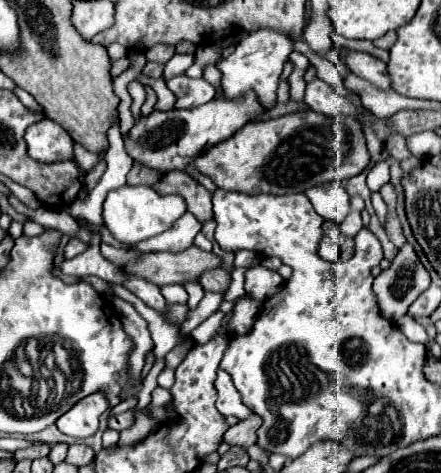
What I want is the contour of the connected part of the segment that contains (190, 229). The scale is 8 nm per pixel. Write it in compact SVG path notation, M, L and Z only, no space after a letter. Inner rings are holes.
M185 212L169 230L165 230L165 232L153 236L153 238L141 240L137 244L123 244L123 242L115 240L111 236L111 232L105 230L105 226L95 226L91 222L85 222L85 224L87 224L89 230L93 230L101 236L101 242L105 242L113 248L119 248L119 250L137 250L137 252L163 252L163 250L189 248L195 234L201 230L201 222L197 222L191 212Z

